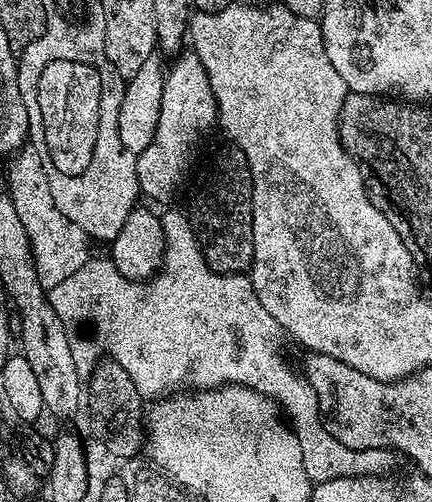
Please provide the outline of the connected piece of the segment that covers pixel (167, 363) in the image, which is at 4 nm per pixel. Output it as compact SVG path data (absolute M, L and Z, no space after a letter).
M161 212L159 217L162 224L162 233L165 235L165 252L160 271L152 279L147 279L144 282L129 280L119 272L113 264L112 259L96 260L96 258L90 258L85 265L80 266L79 270L75 271L75 274L71 275L71 278L64 279L59 286L55 286L47 292L55 314L59 314L59 322L63 322L63 330L67 330L67 342L71 346L71 358L75 358L75 366L78 372L82 374L92 373L102 357L106 356L119 366L123 366L123 370L127 370L131 382L135 382L135 386L142 398L149 398L149 396L153 396L152 398L165 398L170 394L180 393L182 390L204 390L206 388L220 388L226 384L241 384L244 388L253 388L275 401L278 408L287 417L289 427L293 429L294 434L299 438L299 450L303 450L303 467L307 469L307 478L314 485L322 484L328 480L343 478L344 476L380 476L392 473L394 471L392 468L395 456L390 449L372 448L366 452L356 452L347 446L343 446L343 442L336 440L327 431L325 421L321 418L319 398L315 394L315 390L311 390L311 382L308 378L298 371L298 369L296 372L289 365L288 358L281 353L281 339L283 339L281 327L279 326L279 322L275 322L275 318L271 318L271 314L267 314L267 310L263 310L263 302L259 302L259 298L255 294L252 279L245 274L224 276L221 272L212 272L203 258L197 236L193 233L192 219L186 213L184 216L181 212Z

